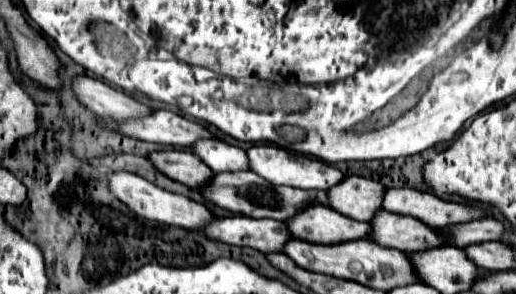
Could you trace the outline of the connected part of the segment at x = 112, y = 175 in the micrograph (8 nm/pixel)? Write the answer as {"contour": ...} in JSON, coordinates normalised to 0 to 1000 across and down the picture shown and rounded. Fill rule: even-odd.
{"contour":[[[205,582],[205,602],[209,602],[213,656],[229,684],[248,697],[248,711],[256,724],[264,724],[267,738],[306,752],[306,759],[322,759],[322,765],[345,765],[345,772],[357,772],[357,779],[368,779],[368,786],[391,779],[391,765],[411,745],[411,724],[391,690],[380,690],[380,684],[372,684],[357,663],[318,650],[306,629],[283,616],[271,595],[260,595],[260,588],[248,588],[248,582]]]}

